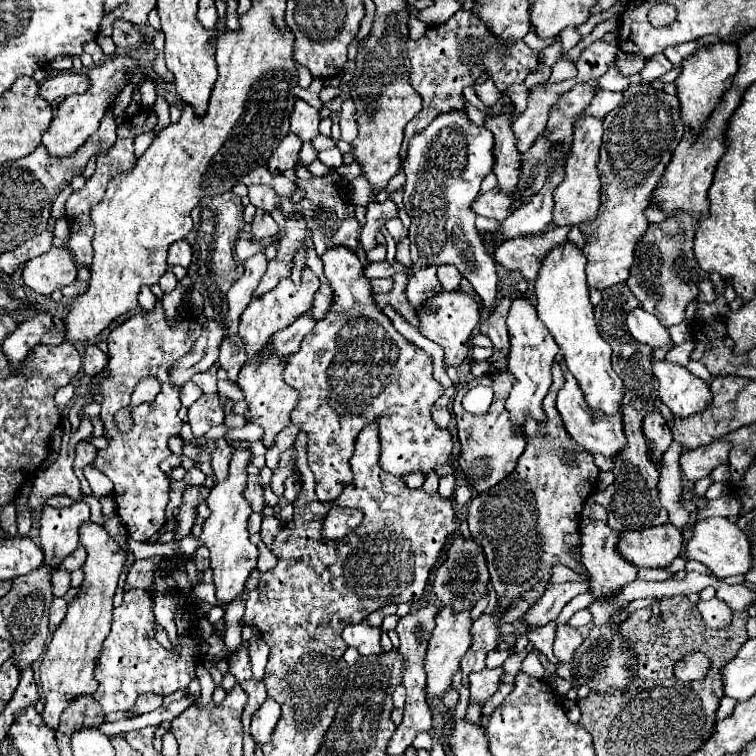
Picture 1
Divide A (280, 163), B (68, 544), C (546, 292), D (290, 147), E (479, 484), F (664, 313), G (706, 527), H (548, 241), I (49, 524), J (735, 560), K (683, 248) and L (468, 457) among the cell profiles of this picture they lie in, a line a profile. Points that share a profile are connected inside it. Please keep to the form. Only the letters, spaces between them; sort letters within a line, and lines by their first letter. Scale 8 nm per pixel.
A D
B I
C
E L
F K
G J
H

